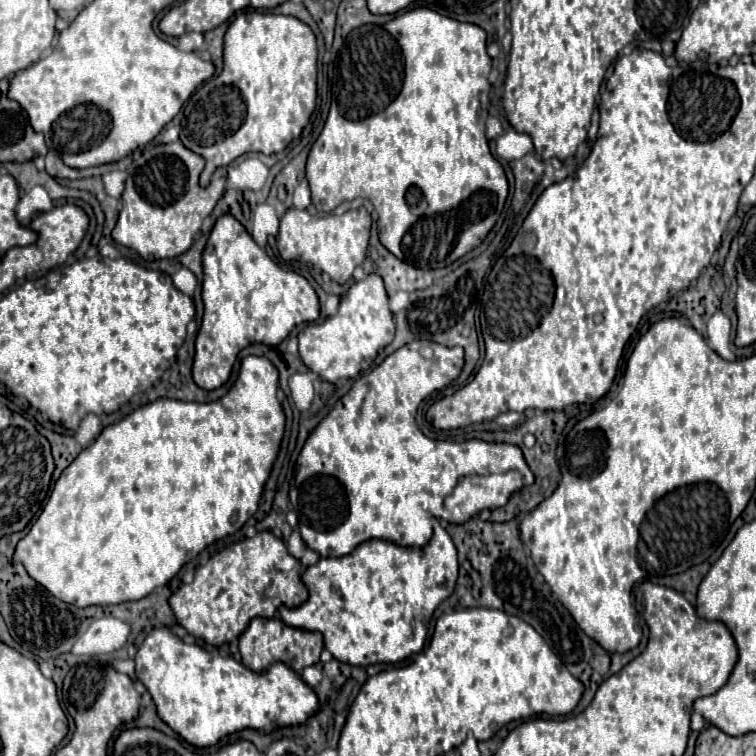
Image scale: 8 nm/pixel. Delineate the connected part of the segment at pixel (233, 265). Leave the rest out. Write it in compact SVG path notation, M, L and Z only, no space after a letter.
M231 214L221 216L207 240L203 250L203 304L205 314L195 340L195 362L193 362L193 380L203 390L215 390L223 386L233 370L237 354L251 344L281 344L289 332L303 322L315 322L319 318L319 298L313 286L299 276L297 272L287 272L279 268L267 252L255 244L255 240L247 234L241 222L237 222Z

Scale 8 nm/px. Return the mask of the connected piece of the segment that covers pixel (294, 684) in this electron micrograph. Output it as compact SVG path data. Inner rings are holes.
M155 628L145 636L143 644L137 648L135 674L151 692L153 702L157 704L159 718L185 742L197 748L211 748L219 744L219 740L223 740L225 736L241 732L245 728L257 730L259 734L271 734L273 726L301 726L319 708L319 700L313 688L305 684L303 678L289 666L277 662L269 666L269 670L265 670L263 674L257 674L229 656L209 654L197 644L181 642L167 628Z

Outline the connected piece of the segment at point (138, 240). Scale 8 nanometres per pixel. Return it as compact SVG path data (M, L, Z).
M181 142L173 144L155 144L133 152L133 162L127 170L125 192L121 196L121 212L117 226L113 228L113 240L129 246L139 252L145 260L175 258L187 252L193 244L193 238L201 230L201 222L213 212L215 204L225 192L227 170L217 168L211 186L199 186L199 174L205 166L205 160L195 152L189 152Z

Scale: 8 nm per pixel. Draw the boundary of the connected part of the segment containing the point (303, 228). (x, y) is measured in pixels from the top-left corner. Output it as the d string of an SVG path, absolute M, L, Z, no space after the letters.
M289 208L281 218L281 228L277 234L277 248L283 260L299 260L305 264L313 264L321 268L331 280L345 284L355 266L361 266L365 260L367 244L369 244L369 230L371 230L371 216L365 208L349 210L341 216L327 216L317 218L311 216L307 210Z

